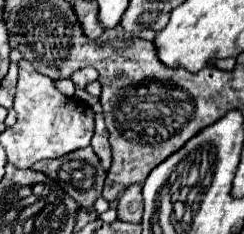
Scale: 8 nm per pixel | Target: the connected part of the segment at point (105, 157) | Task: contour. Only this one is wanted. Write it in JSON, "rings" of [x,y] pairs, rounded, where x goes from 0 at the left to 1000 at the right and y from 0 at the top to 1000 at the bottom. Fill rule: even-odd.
{"rings":[[[393,483],[393,568],[377,585],[377,628],[385,628],[385,654],[402,662],[418,714],[443,731],[443,714],[459,705],[459,637],[443,611],[443,560],[426,543],[418,483]]]}

